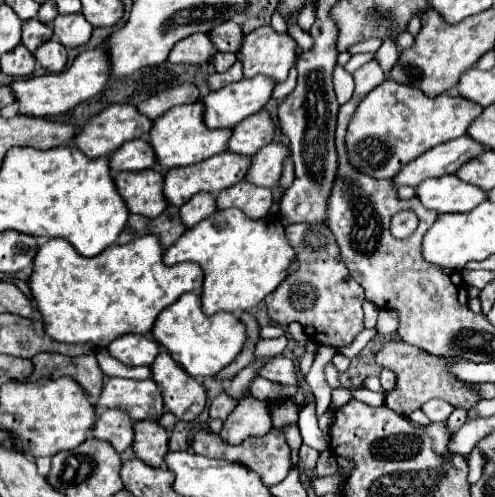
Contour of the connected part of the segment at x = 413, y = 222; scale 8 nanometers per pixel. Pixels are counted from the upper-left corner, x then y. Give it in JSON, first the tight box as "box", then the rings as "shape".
{"box":[391,211,417,239],"shape":[[[399,211],[391,219],[391,235],[397,239],[407,239],[417,229],[417,215],[413,211]]]}

